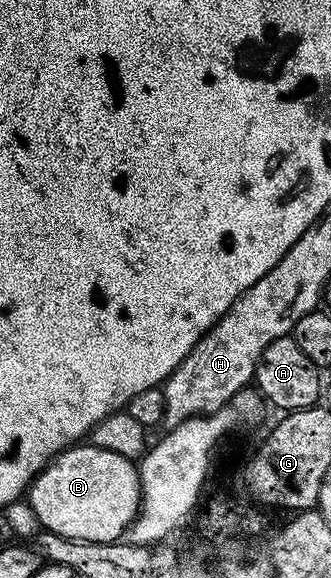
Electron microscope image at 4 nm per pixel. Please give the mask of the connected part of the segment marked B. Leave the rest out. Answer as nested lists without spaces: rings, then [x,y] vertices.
[[[77,443],[71,449],[49,461],[28,486],[26,501],[32,504],[32,513],[49,533],[67,537],[69,541],[97,541],[111,545],[119,542],[132,528],[140,512],[140,474],[137,466],[114,451],[102,451],[91,443]]]

